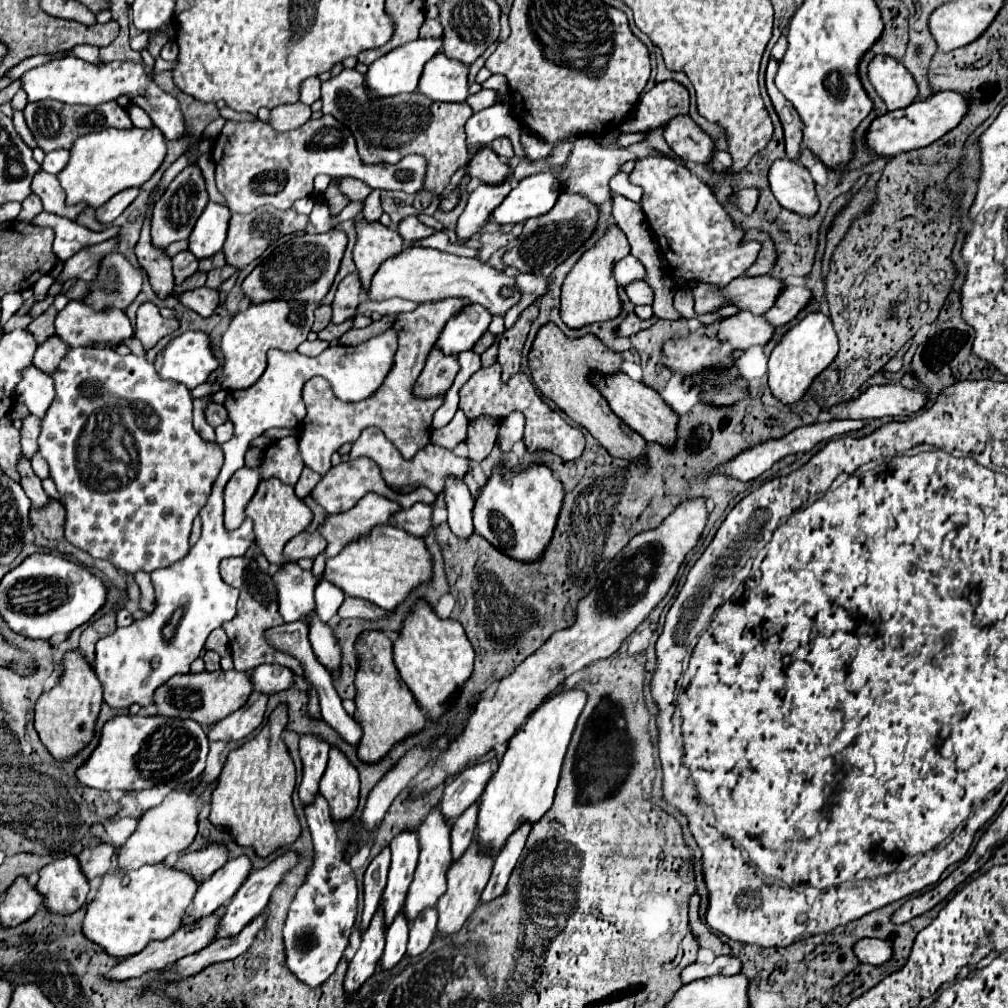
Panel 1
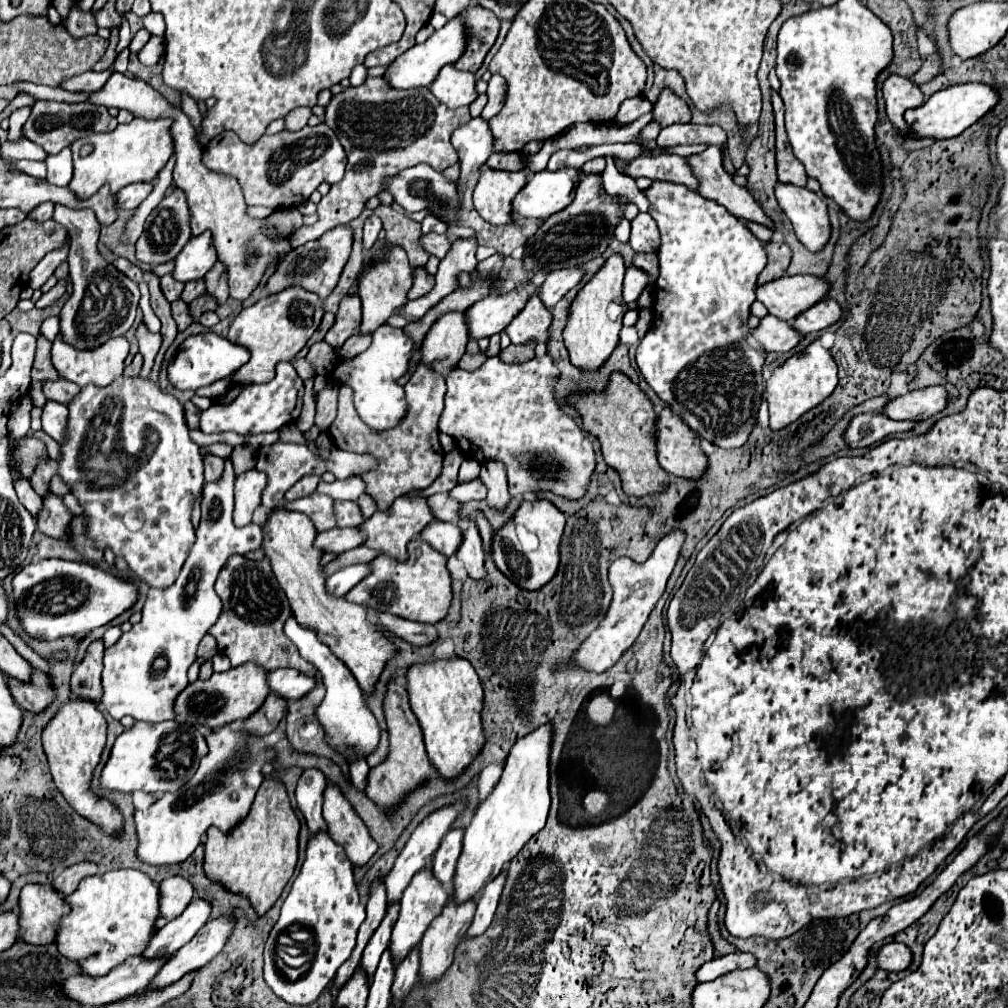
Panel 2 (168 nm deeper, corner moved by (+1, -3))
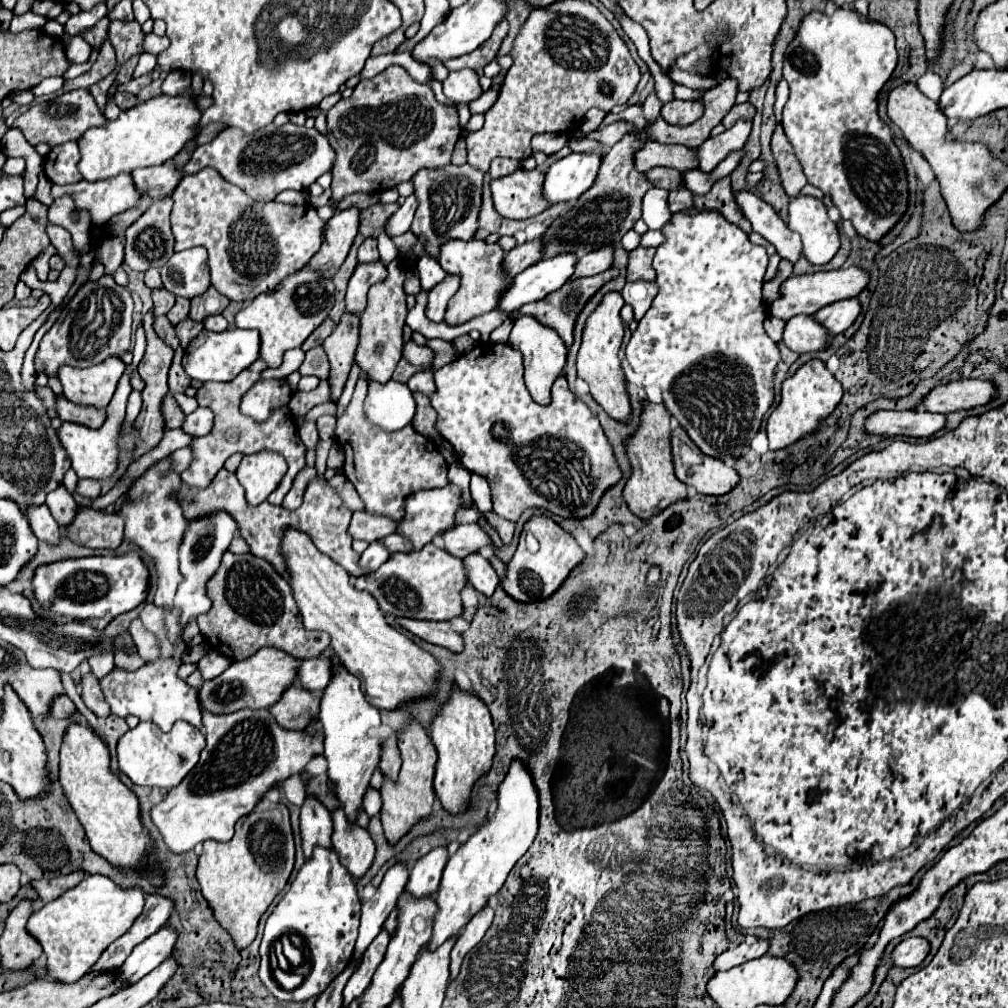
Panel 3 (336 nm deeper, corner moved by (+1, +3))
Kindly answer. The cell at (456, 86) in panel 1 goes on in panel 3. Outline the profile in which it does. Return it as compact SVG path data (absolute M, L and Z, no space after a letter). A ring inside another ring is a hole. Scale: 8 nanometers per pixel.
M472 69L452 71L442 85L444 85L444 95L456 103L472 103L482 95L478 75Z

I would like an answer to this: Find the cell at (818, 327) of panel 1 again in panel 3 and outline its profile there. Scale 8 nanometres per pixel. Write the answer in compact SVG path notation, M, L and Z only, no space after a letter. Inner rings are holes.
M812 359L810 363L802 365L796 371L796 375L792 375L784 381L782 399L766 423L770 451L790 447L796 441L800 441L802 437L816 433L820 429L820 423L826 417L830 417L830 413L842 401L842 395L844 395L844 391L840 387L840 383L834 379L834 375L826 369L826 365L822 361Z

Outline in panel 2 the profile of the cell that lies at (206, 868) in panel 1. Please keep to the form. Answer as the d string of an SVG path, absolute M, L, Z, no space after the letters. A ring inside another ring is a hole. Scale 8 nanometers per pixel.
M172 875L172 877L164 879L160 883L160 891L162 891L160 917L158 917L156 927L162 927L164 923L178 917L194 897L194 887L192 887L190 879L182 877L182 875Z

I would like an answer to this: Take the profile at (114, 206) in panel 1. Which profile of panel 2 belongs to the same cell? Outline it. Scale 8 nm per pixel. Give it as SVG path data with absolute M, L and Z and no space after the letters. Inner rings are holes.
M132 183L116 193L116 207L118 209L136 209L152 191L152 183Z

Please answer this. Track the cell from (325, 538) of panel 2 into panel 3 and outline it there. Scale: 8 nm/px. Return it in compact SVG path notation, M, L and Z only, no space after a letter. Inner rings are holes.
M356 511L350 523L350 535L354 539L364 539L368 543L384 539L396 531L396 521L386 517L386 515L376 515L376 513L366 513L366 511Z

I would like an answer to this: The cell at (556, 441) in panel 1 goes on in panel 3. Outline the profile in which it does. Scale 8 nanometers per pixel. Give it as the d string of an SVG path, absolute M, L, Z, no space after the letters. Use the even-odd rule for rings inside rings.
M478 343L470 353L462 353L450 365L434 371L434 383L436 391L430 403L438 413L436 431L454 445L458 461L470 473L488 481L494 513L500 517L518 521L526 509L538 507L566 519L586 519L596 511L604 493L622 479L620 465L598 419L588 405L568 389L566 377L554 383L552 403L546 407L538 405L524 383L522 355L508 343Z

